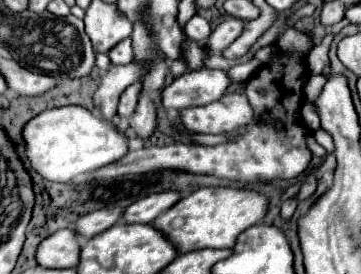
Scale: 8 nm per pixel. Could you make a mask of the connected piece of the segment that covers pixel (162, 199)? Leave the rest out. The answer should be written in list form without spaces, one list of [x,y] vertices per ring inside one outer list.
[[[165,191],[165,193],[153,193],[145,199],[139,199],[131,207],[125,209],[123,221],[125,223],[151,223],[161,213],[171,209],[181,199],[179,191]]]

